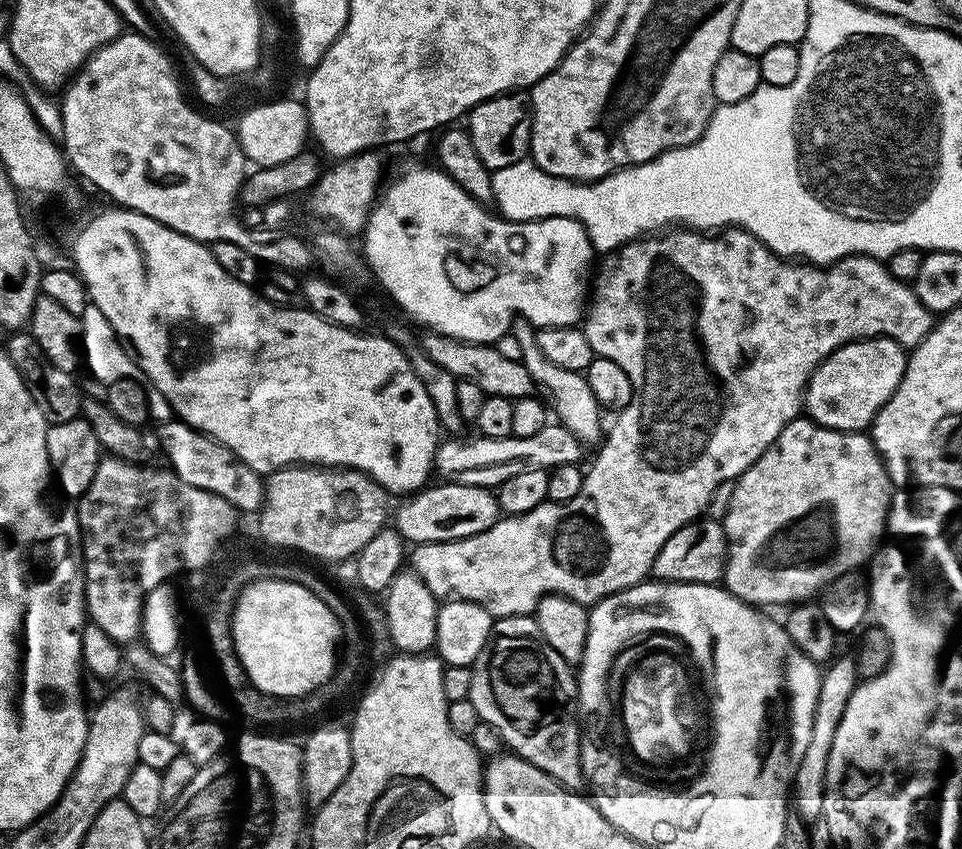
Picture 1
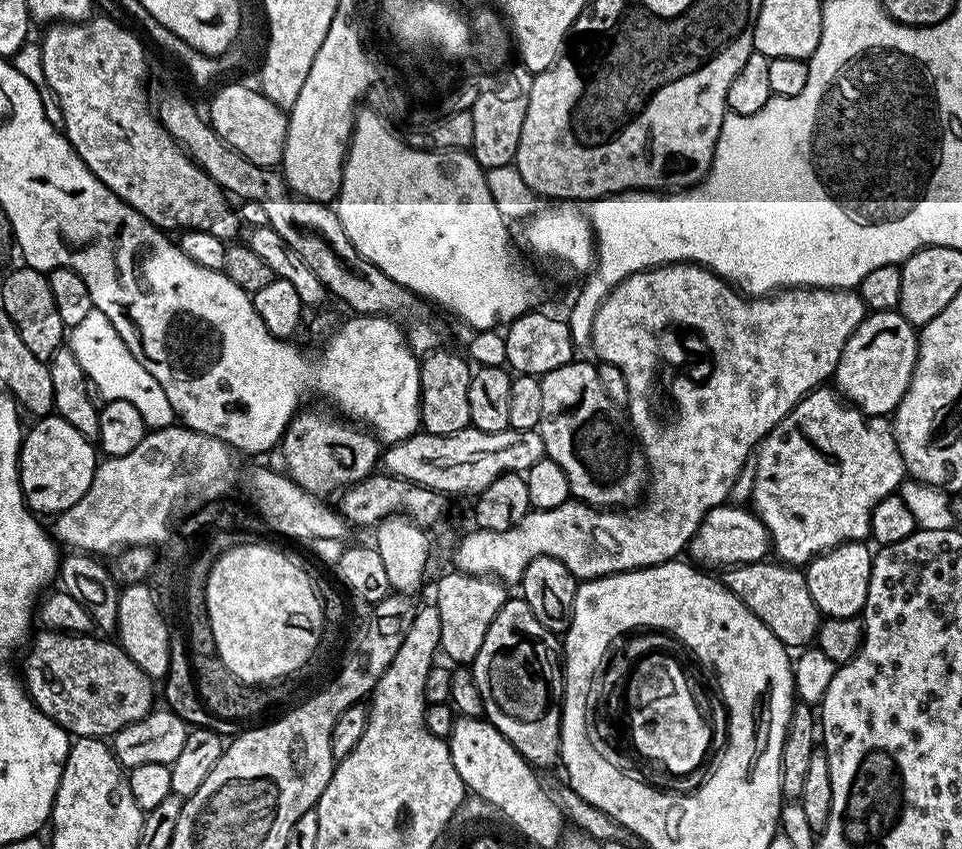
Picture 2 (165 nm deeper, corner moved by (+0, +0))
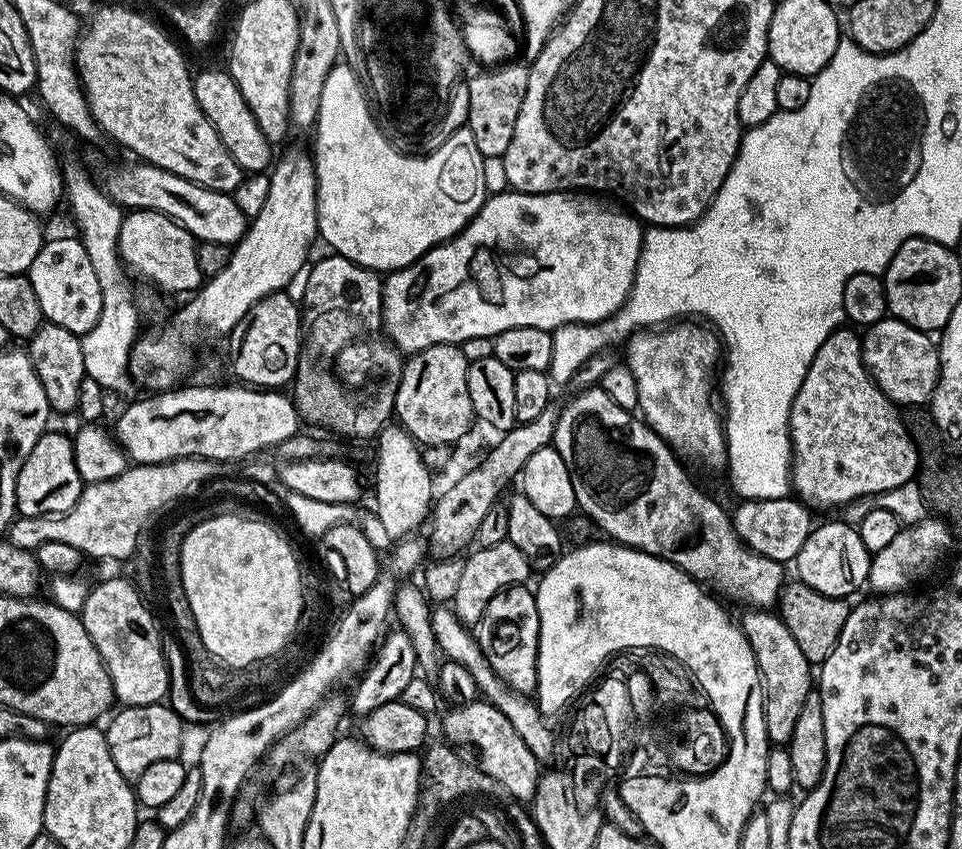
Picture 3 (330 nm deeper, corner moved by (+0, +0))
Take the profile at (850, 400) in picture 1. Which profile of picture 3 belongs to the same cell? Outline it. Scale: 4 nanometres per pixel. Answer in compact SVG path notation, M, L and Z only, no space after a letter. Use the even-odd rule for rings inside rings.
M885 318L870 325L860 341L864 365L868 367L872 381L888 395L897 406L924 406L931 401L932 392L940 380L940 349L929 333L918 330L895 318Z

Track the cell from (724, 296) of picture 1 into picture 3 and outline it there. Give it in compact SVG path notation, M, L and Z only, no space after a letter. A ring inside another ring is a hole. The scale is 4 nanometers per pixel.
M676 322L671 326L665 327L663 330L641 330L639 332L631 333L626 340L626 345L628 344L628 357L626 357L626 363L628 369L634 374L634 379L638 381L638 402L640 403L638 412L644 423L653 428L656 433L669 444L672 451L679 454L681 457L689 456L690 459L697 460L698 463L705 464L708 468L723 469L728 462L728 442L724 438L722 416L717 409L715 412L715 410L708 405L708 391L710 391L711 388L713 391L714 388L714 376L712 380L712 363L716 360L716 344L718 348L718 340L715 335L712 335L713 337L704 336L704 332L699 326L701 327L701 325L696 322Z

